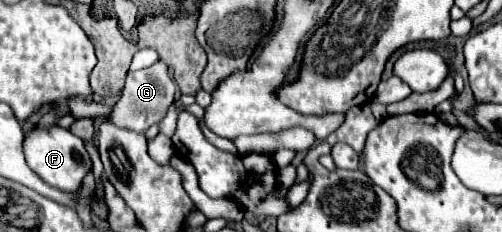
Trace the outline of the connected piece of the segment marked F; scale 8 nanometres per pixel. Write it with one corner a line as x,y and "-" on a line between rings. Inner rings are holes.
57,124
47,128
35,126
23,140
23,152
29,168
35,174
39,174
49,186
57,186
59,190
67,190
67,192
75,192
81,186
83,176
91,168
91,160
83,146
83,140
71,134
69,128
61,128

